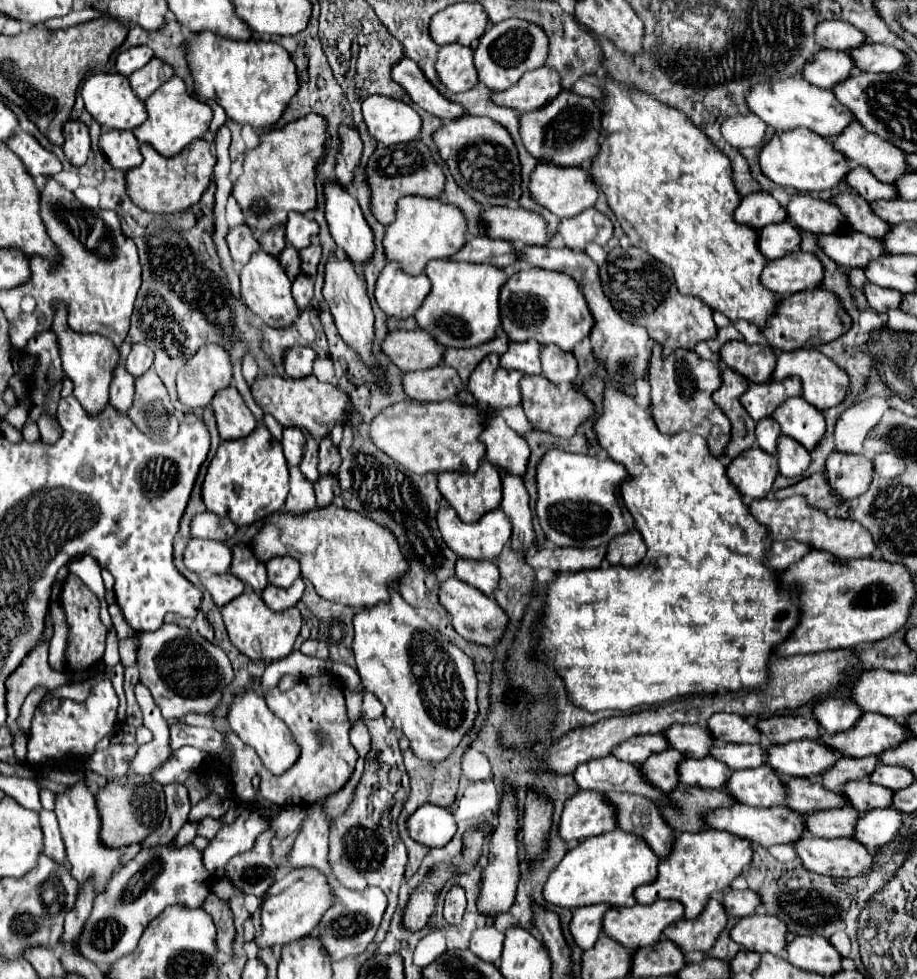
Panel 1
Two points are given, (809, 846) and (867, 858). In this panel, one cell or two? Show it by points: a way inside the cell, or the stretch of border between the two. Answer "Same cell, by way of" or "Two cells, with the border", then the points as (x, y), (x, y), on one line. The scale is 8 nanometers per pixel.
Same cell, by way of (837, 850)

